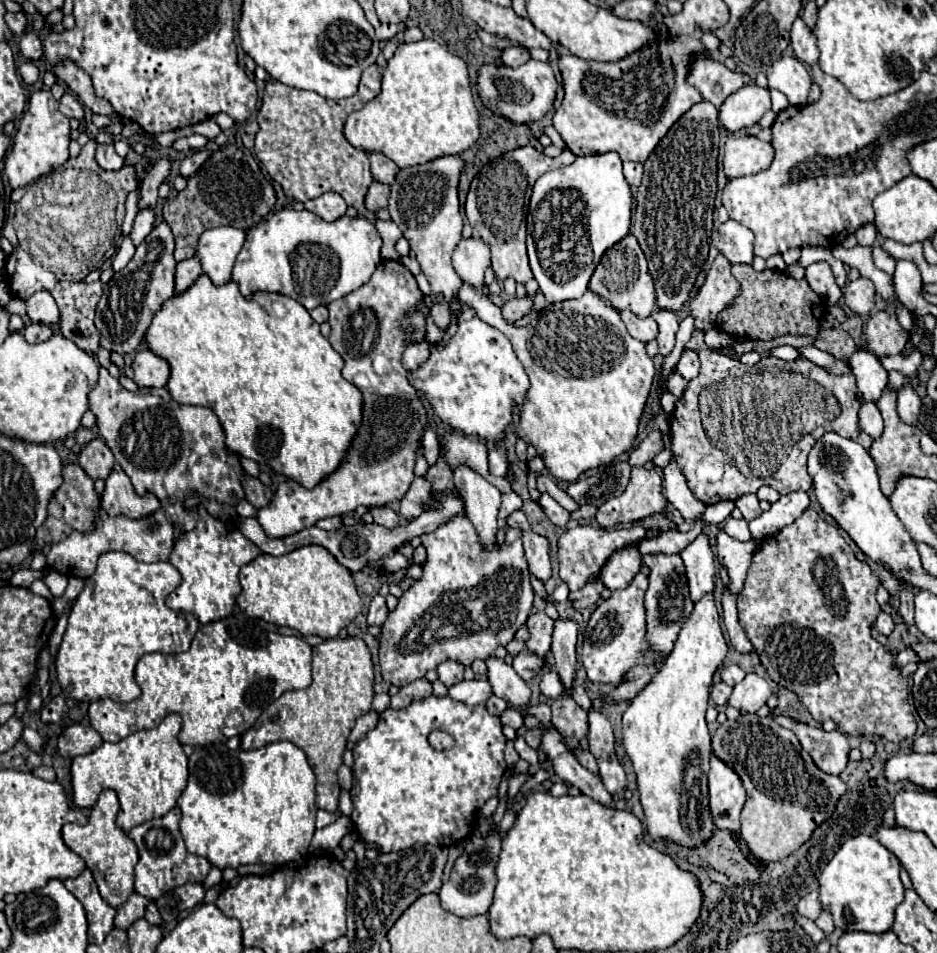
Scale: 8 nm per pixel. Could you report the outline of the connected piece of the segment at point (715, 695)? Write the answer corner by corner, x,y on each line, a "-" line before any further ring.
723,681
721,683
715,683
713,687
711,687
711,701
717,705
717,707
723,707
723,705
727,705
727,701
729,701
729,697
731,697
731,687
729,685
725,685

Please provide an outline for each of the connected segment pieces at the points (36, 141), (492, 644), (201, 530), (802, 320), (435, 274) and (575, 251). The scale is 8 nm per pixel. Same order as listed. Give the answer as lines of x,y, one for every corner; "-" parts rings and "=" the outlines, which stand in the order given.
37,91
29,99
29,109
25,111
17,135
13,139
13,147
5,159
5,177
11,189
19,189
35,181
39,175
45,175
57,167
61,167
69,159
69,119
59,111
57,99
53,99
51,91
=
459,513
459,517
451,517
451,521
443,523
439,529
423,533
421,545
427,551
427,559
423,563
423,575
399,597
397,607
389,613
387,621
381,627
379,663
381,663
381,675
387,685
397,685
397,687
409,685
411,681
425,677
427,671
437,669
437,665
447,659
471,667
475,659
491,657
499,645
505,647
515,637
517,629
527,621
533,607
535,593
529,581
531,573
527,567
527,559
523,555
523,543
519,531
511,529
505,535
503,545
493,545
491,549
483,549
479,545
479,537
467,513
=
205,507
199,509
199,521
193,531
183,533
169,557
169,561
177,567
183,581
181,585
167,597
167,605
173,611
183,611
195,615
195,619
201,625
207,625
211,621
219,621
227,615
231,615
235,607
235,599
241,593
239,585
239,569
253,561
261,551
253,545
253,541
247,541
243,533
237,527
229,527
221,523
219,519
211,517
=
733,265
731,267
733,277
741,283
741,293
735,297
735,301
719,313
715,325
717,329
725,331
727,335
741,339
741,337
751,337
751,339
775,339
781,335
809,335
815,339
815,345
833,355
835,359
847,363
849,357
857,351
855,341
851,335
843,329
823,329
819,319
825,313
825,301
819,297
805,279
795,281
791,279
785,271
771,271
765,269
757,273
751,265
=
459,155
439,157
423,165
401,169
397,173
395,183
391,185
391,199
389,199
389,213
403,231
403,237
409,241
409,247
421,265
421,273
427,277
431,285
431,295
441,297
441,303
449,307
451,315
461,313
459,287
463,285
463,281
459,279
459,275
451,265
451,255
457,243
461,241
461,227
463,227
463,217
459,213
459,199
457,199
461,169
463,161
=
617,153
577,157
573,165
541,175
529,201
527,253
547,303
581,297
601,255
629,233
629,225
631,191

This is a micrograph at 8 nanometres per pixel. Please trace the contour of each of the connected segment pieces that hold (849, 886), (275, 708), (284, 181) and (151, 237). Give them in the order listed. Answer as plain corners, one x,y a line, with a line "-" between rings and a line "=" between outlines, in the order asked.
855,835
847,839
819,877
821,905
831,911
835,927
841,931
885,933
893,925
895,907
903,901
903,883
899,879
901,863
875,837
=
329,639
313,647
313,683
301,691
287,691
273,701
257,719
257,725
241,735
241,749
259,749
275,741
291,741
305,751
317,777
315,805
337,813
339,781
337,769
343,763
347,737
355,721
371,711
373,701
373,663
363,639
=
379,65
367,67
363,71
359,91
353,97
339,101
283,85
279,81
267,81
257,115
259,133
255,135
255,153
271,179
283,187
287,197
305,203
327,191
335,191
347,205
355,207
361,217
377,221
377,215
365,207
365,195
373,183
369,157
345,139
343,125
353,109
361,109
367,101
379,95
381,73
383,69
=
161,221
137,247
133,259
125,269
115,273
109,283
103,285
103,295
95,309
95,327
99,329
99,343
107,351
133,353
145,337
153,315
159,311
163,301
175,293
175,259
173,259
173,233
171,227

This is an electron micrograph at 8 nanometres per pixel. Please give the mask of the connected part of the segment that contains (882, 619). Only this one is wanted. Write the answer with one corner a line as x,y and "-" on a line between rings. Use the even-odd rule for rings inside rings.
883,611
879,613
879,617
877,617
875,625
877,625
877,631
879,631
879,633
883,633
883,635
891,635
891,631
893,631
893,627
895,627
893,617
891,617
889,613
883,613

